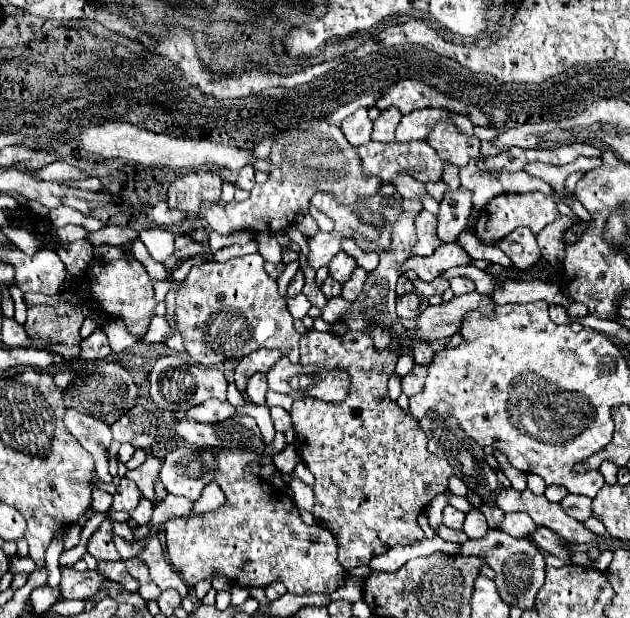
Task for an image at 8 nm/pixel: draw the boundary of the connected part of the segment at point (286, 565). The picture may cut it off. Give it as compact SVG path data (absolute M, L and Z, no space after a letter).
M223 449L223 451L215 453L215 459L217 459L215 475L219 477L219 479L215 479L215 481L219 483L219 487L221 487L223 493L225 493L225 499L227 499L225 505L221 505L221 507L215 509L215 511L203 513L203 515L195 515L195 517L175 517L175 521L167 521L167 523L165 523L167 555L169 555L169 561L173 563L173 567L175 567L175 569L179 571L179 575L183 577L183 581L185 581L189 587L193 587L195 583L199 583L199 581L203 581L203 579L211 579L211 573L213 573L213 571L221 571L221 573L225 573L233 583L237 583L237 585L241 585L241 587L267 587L271 581L281 579L281 581L287 585L289 593L295 593L297 595L317 593L331 595L331 593L337 589L337 585L343 581L343 567L341 567L339 561L337 561L337 545L335 545L333 535L331 535L329 531L325 531L323 527L319 527L319 525L305 525L305 523L301 521L301 515L299 515L299 511L297 511L297 505L295 505L293 499L287 495L287 491L277 489L277 497L275 497L275 487L273 487L273 485L269 485L269 483L267 483L265 479L261 479L259 475L249 473L249 471L245 469L245 467L249 465L249 451L229 451L229 449Z

